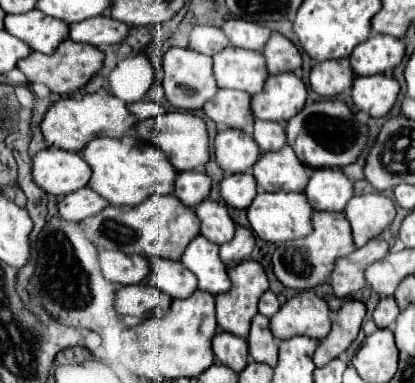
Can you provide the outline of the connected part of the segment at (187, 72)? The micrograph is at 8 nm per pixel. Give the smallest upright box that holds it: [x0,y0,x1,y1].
[163,47,217,109]

